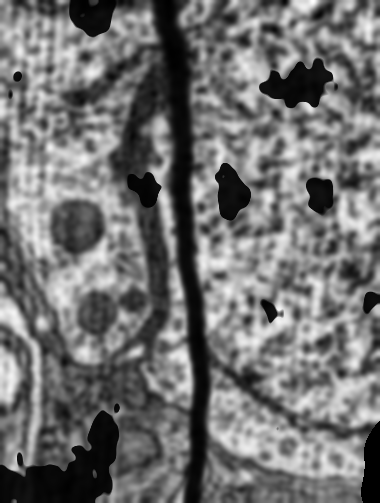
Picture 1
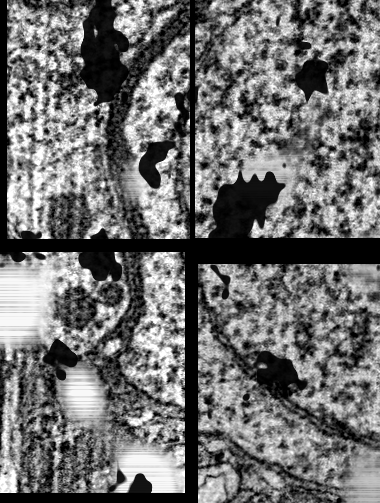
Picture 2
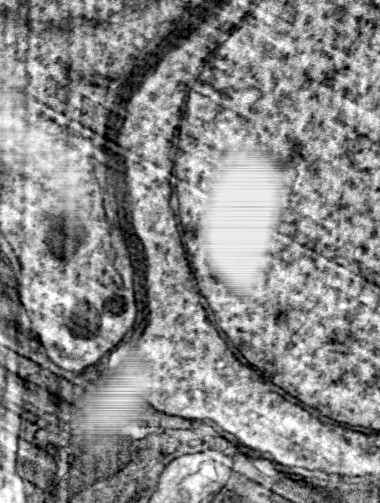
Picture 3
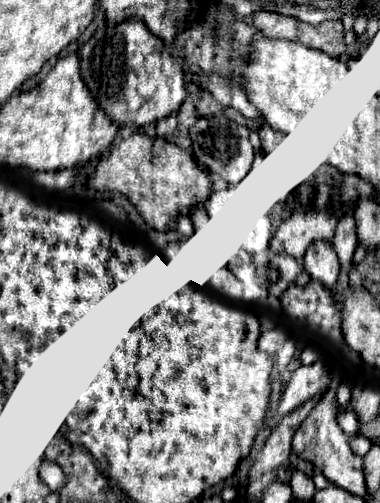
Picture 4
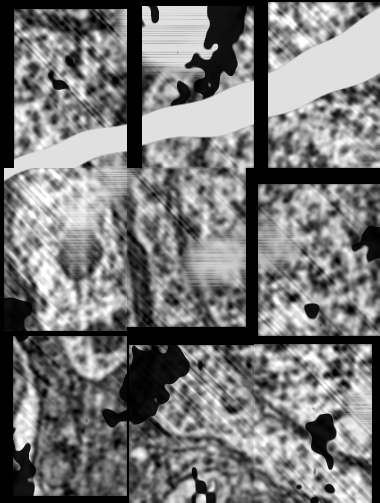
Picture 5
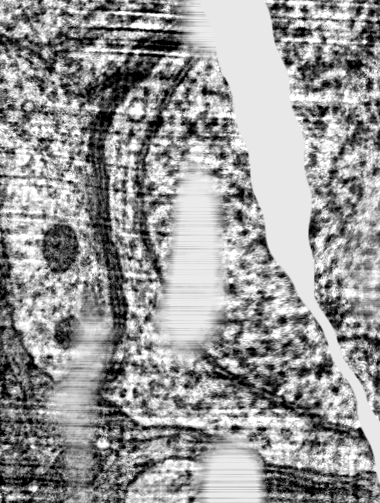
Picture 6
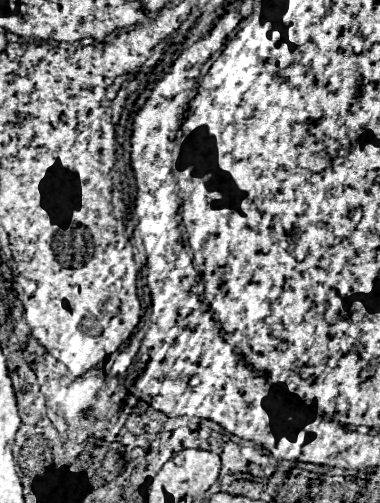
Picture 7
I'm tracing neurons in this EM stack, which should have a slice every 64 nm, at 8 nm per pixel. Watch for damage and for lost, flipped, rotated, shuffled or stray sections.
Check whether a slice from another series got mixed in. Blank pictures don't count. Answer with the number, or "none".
4

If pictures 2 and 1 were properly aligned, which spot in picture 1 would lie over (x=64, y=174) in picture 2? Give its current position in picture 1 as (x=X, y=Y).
(x=71, y=185)

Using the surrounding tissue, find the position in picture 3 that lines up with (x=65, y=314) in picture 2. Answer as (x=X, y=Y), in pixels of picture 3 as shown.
(x=71, y=325)

